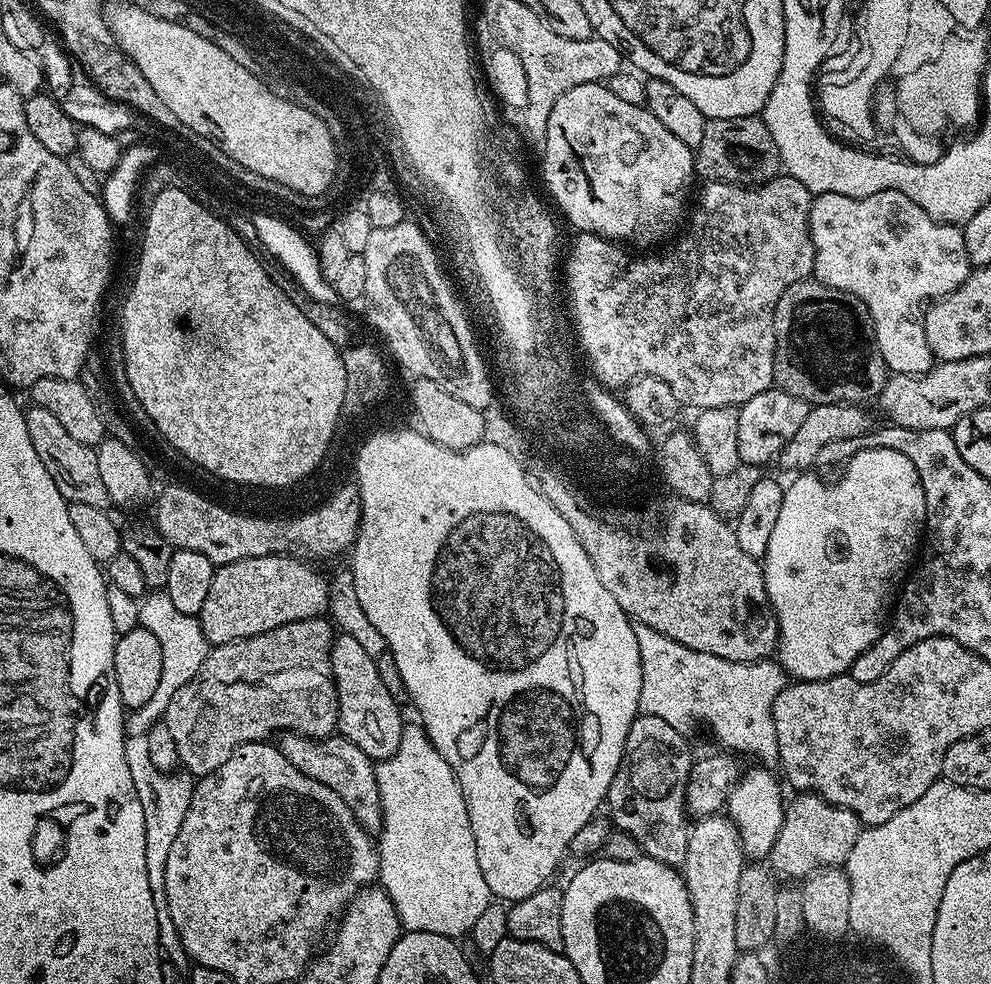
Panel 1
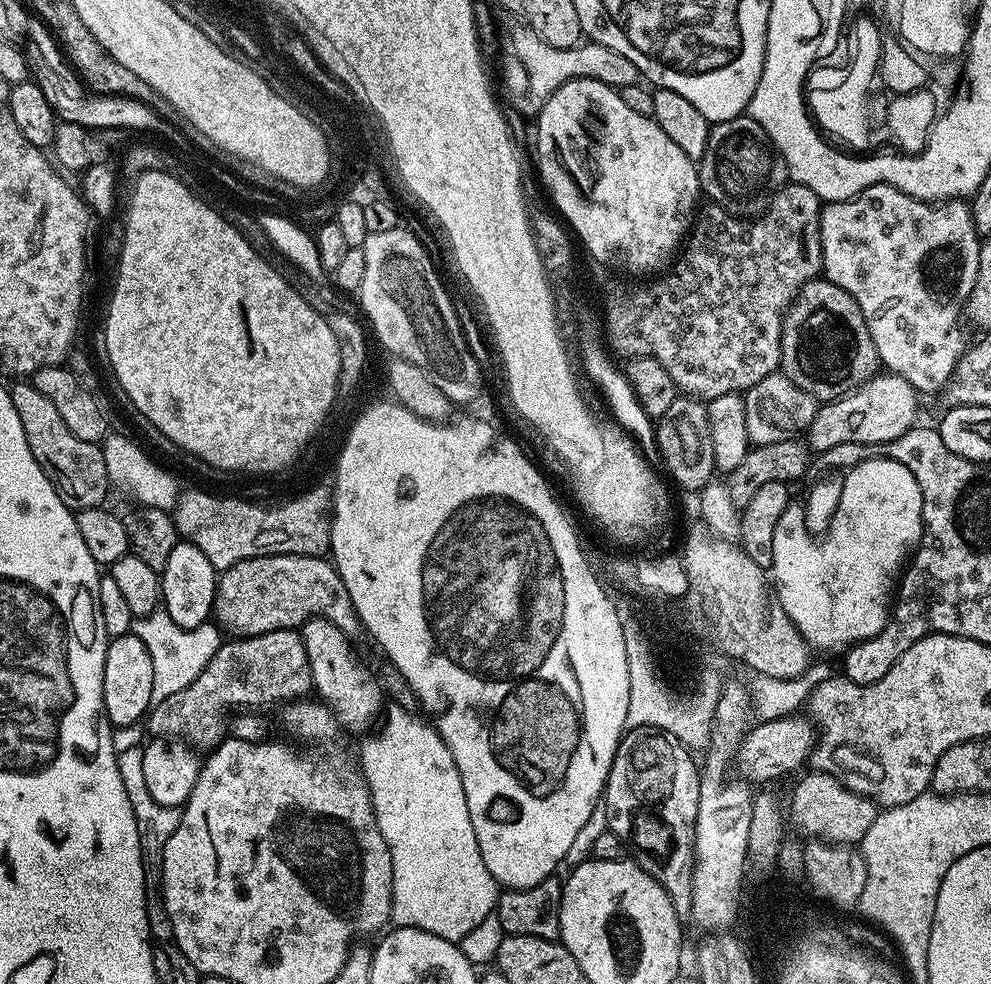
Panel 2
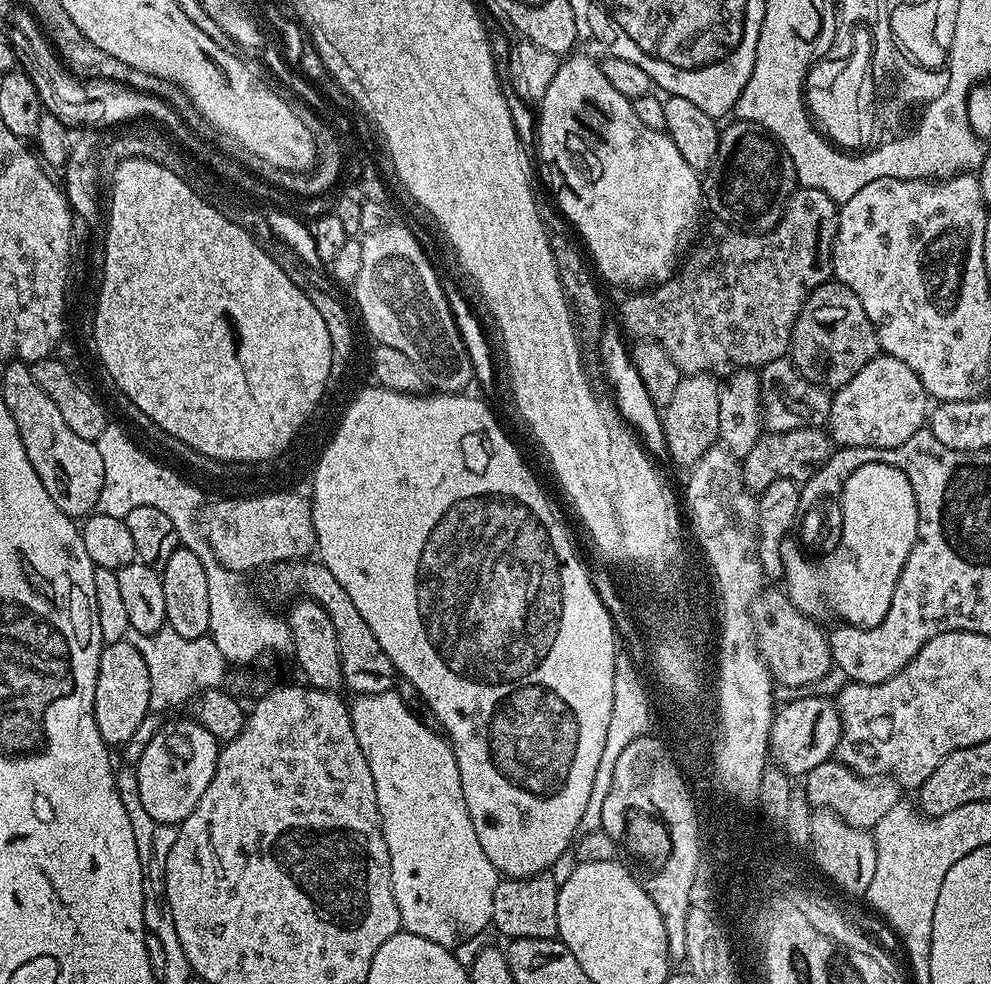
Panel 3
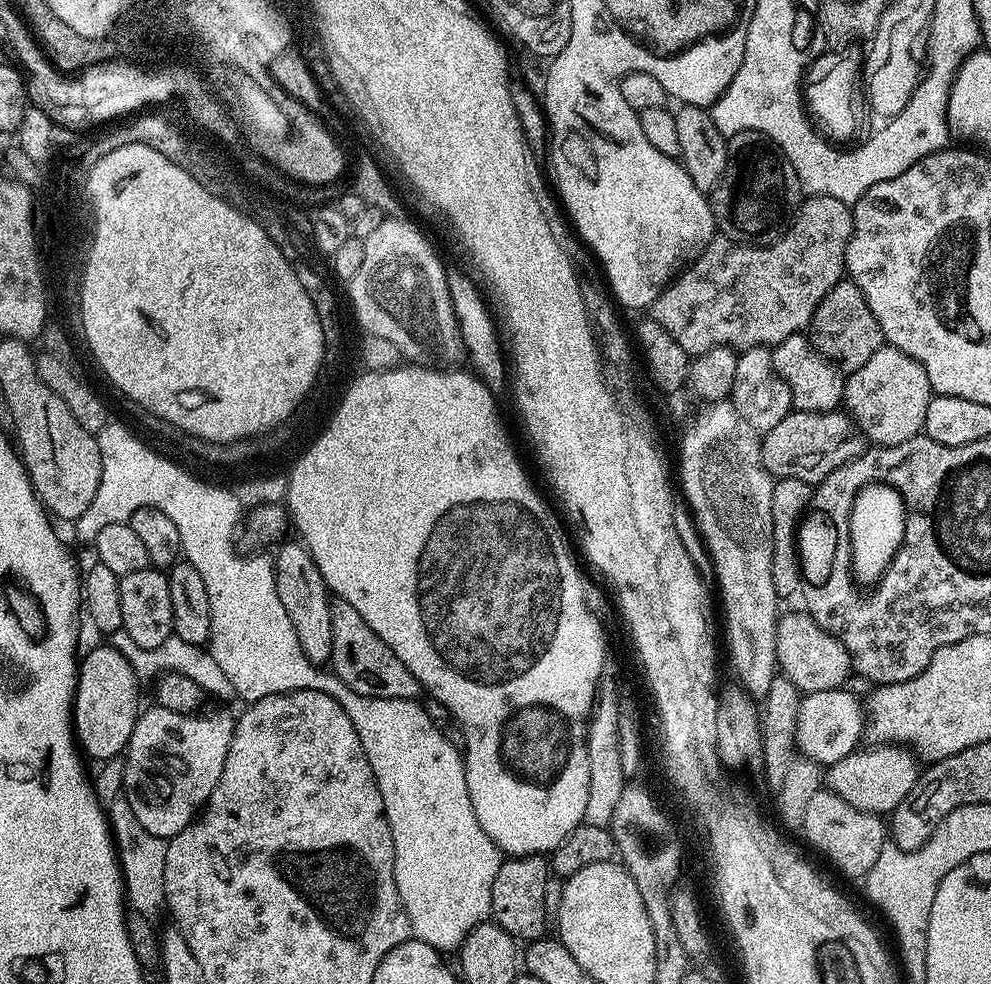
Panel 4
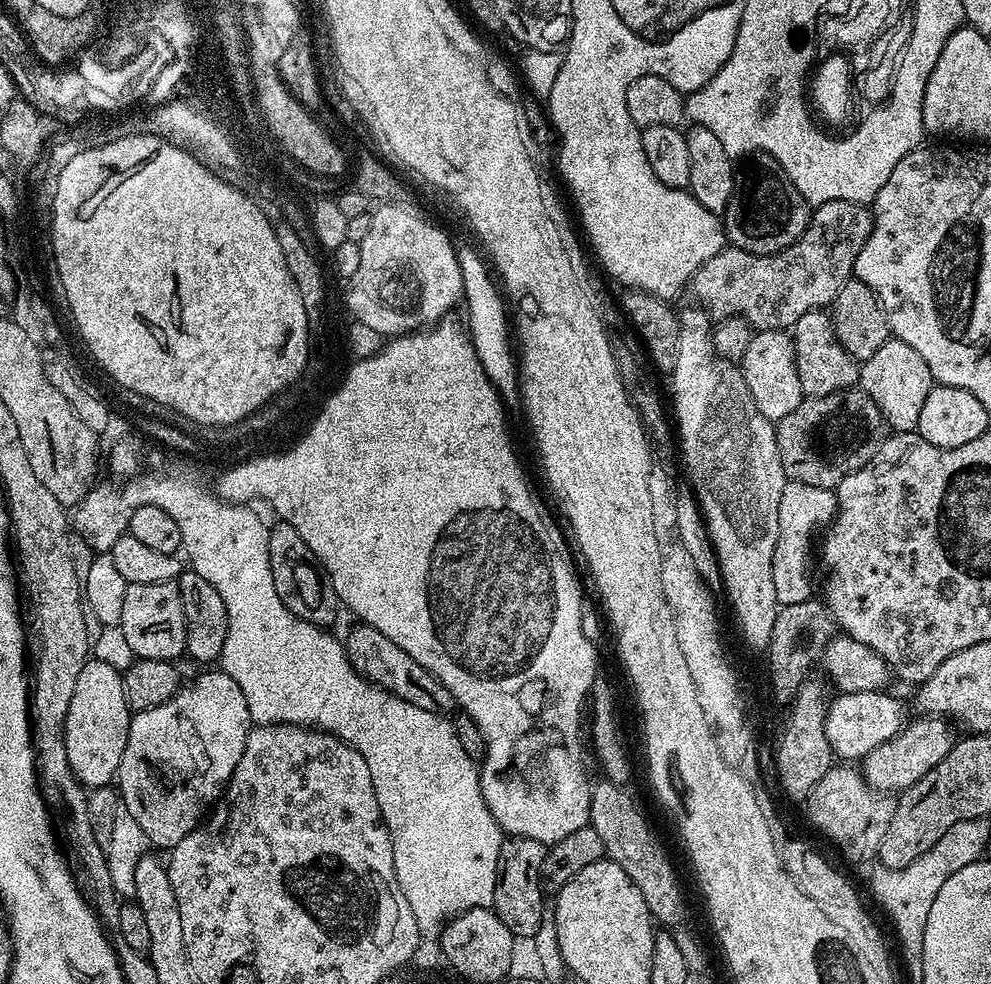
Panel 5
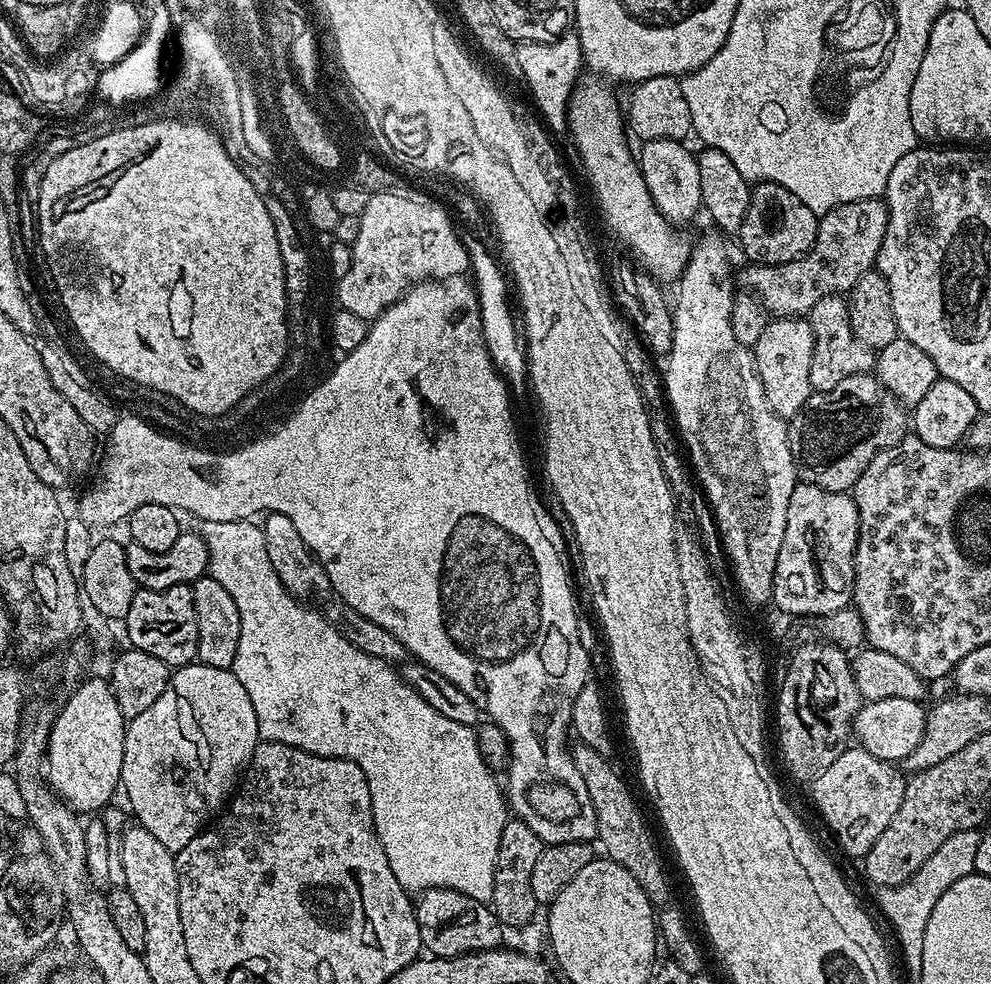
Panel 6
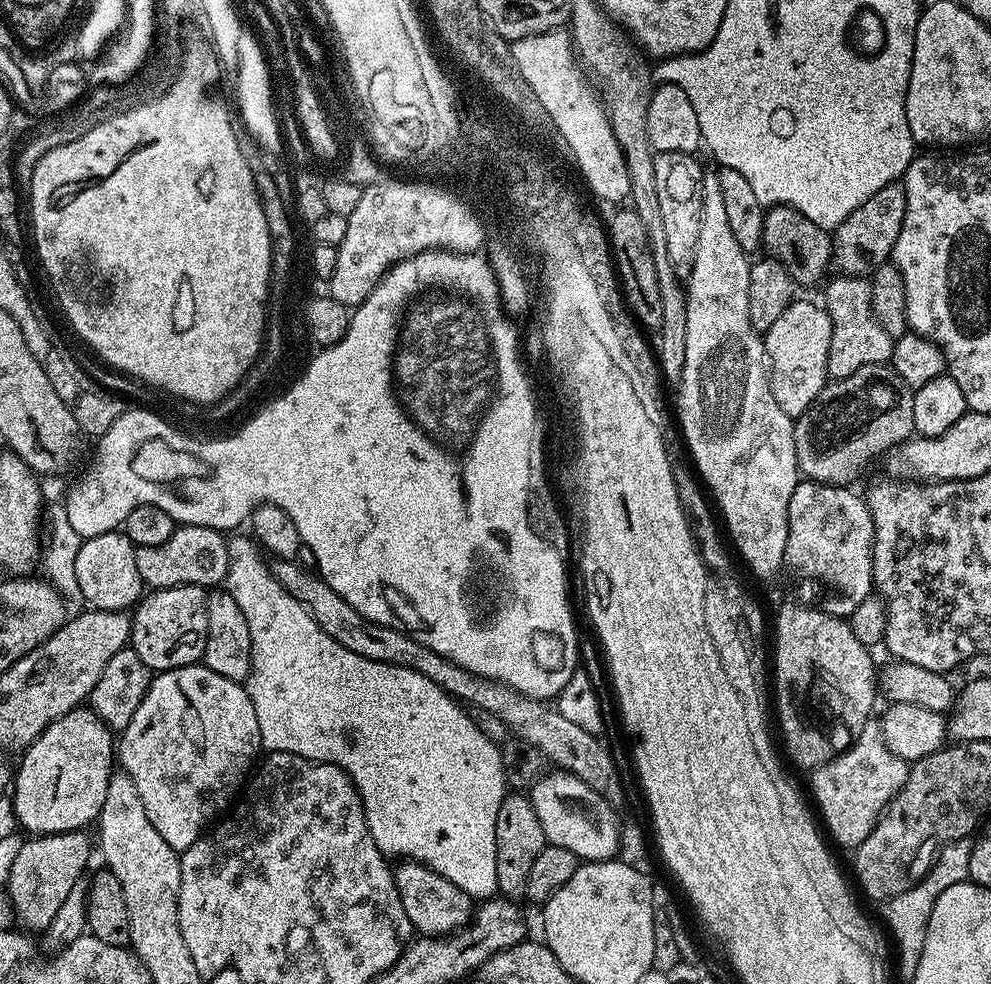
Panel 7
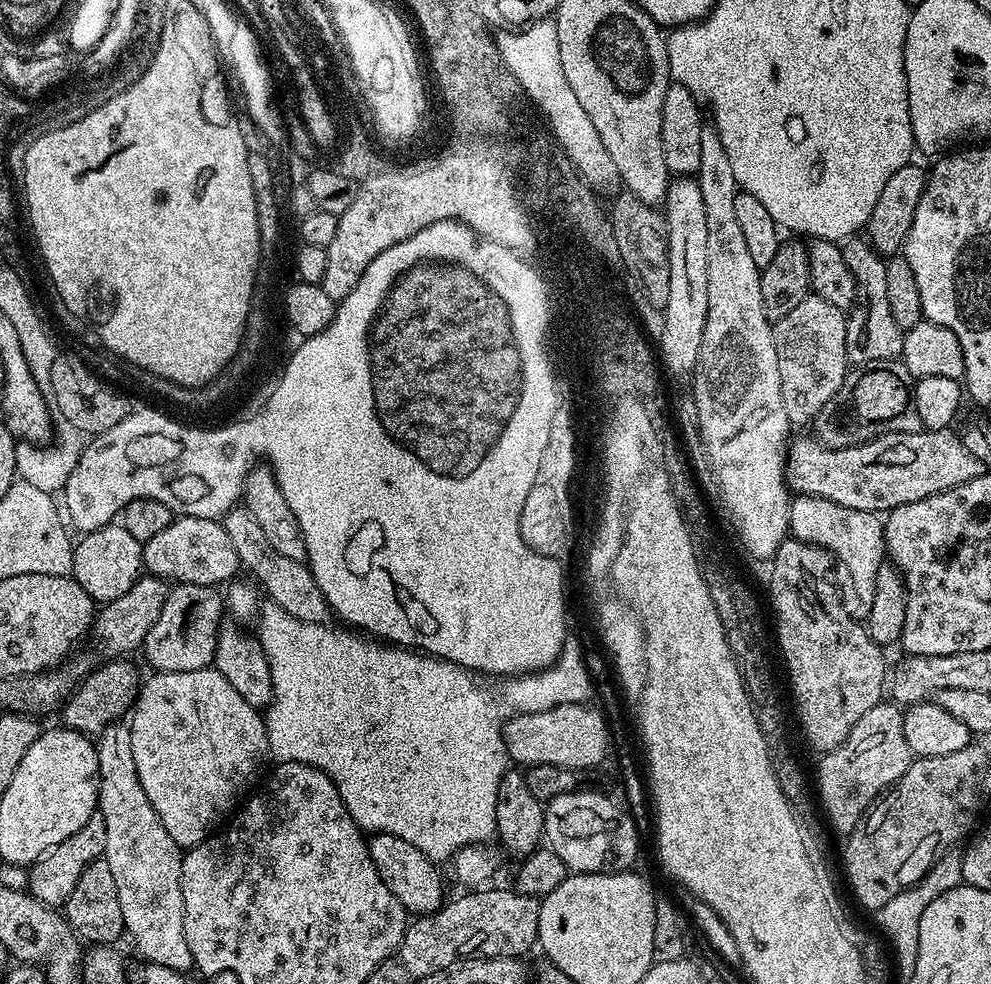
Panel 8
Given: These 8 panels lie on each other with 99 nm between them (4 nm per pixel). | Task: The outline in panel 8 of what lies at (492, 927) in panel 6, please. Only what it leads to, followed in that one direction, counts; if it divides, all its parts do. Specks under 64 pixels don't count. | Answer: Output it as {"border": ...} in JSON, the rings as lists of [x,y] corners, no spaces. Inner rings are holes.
{"border":[[[378,832],[368,840],[368,853],[378,870],[378,878],[382,878],[382,882],[386,882],[386,890],[402,902],[405,912],[413,917],[429,916],[445,903],[444,880],[436,869],[439,867],[429,856],[422,854],[418,846],[410,846],[410,842],[394,838],[394,834]]]}

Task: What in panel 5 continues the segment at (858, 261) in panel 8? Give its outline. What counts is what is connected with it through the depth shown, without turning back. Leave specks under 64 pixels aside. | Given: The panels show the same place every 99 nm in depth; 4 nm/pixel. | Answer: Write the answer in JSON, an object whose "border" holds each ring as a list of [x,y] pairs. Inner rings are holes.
{"border":[[[817,310],[802,314],[790,330],[794,342],[794,358],[798,370],[798,382],[802,382],[805,397],[825,396],[845,391],[860,379],[860,364],[838,342],[832,332],[832,317],[827,311]]]}

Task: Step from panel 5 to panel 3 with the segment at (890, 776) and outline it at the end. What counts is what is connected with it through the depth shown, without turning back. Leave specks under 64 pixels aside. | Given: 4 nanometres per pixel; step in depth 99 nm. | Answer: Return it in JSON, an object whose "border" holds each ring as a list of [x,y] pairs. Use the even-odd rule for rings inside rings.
{"border":[[[835,758],[822,762],[822,766],[814,766],[814,770],[803,777],[802,784],[809,805],[823,806],[827,811],[841,816],[850,826],[865,830],[875,828],[878,822],[882,822],[882,814],[902,800],[902,789],[895,780],[859,776]]]}

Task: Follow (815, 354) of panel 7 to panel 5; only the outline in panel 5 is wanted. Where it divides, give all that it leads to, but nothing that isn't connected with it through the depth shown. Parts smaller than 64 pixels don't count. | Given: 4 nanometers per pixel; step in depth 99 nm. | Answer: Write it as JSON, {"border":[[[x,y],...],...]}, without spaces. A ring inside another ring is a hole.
{"border":[[[783,328],[753,331],[738,367],[746,378],[746,386],[750,386],[750,398],[754,398],[754,406],[758,406],[758,410],[768,420],[775,422],[786,418],[790,410],[798,410],[798,406],[806,399],[802,382],[798,382],[794,342]]]}

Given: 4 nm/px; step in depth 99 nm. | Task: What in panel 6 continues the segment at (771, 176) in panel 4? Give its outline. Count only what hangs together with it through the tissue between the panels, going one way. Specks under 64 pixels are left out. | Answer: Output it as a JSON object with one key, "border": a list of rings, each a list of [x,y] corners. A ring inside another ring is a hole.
{"border":[[[769,180],[751,185],[750,206],[738,233],[740,248],[754,264],[785,264],[804,256],[816,241],[818,213],[810,210],[798,194],[790,194],[786,186],[778,186]]]}

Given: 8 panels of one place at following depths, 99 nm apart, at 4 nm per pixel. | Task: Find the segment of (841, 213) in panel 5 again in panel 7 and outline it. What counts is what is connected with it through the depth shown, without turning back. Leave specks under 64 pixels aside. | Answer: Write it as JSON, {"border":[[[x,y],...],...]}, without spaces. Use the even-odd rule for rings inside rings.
{"border":[[[903,183],[888,184],[874,198],[862,202],[846,222],[842,222],[834,230],[832,241],[832,262],[837,273],[845,276],[863,276],[889,263],[894,250],[894,242],[898,242],[898,234],[902,230],[902,220],[906,218],[906,194]]]}

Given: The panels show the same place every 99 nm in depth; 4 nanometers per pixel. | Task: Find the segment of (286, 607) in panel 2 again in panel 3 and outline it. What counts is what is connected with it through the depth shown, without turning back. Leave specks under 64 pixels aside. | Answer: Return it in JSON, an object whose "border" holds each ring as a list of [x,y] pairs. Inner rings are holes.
{"border":[[[285,562],[275,569],[276,592],[280,596],[291,598],[307,598],[318,602],[330,614],[338,634],[338,654],[340,669],[344,674],[343,681],[353,688],[353,693],[362,696],[373,696],[383,692],[391,692],[397,687],[398,673],[390,662],[386,650],[378,646],[378,638],[374,638],[374,630],[366,626],[366,618],[358,614],[358,606],[354,606],[350,594],[330,574],[328,567],[319,562]]]}

